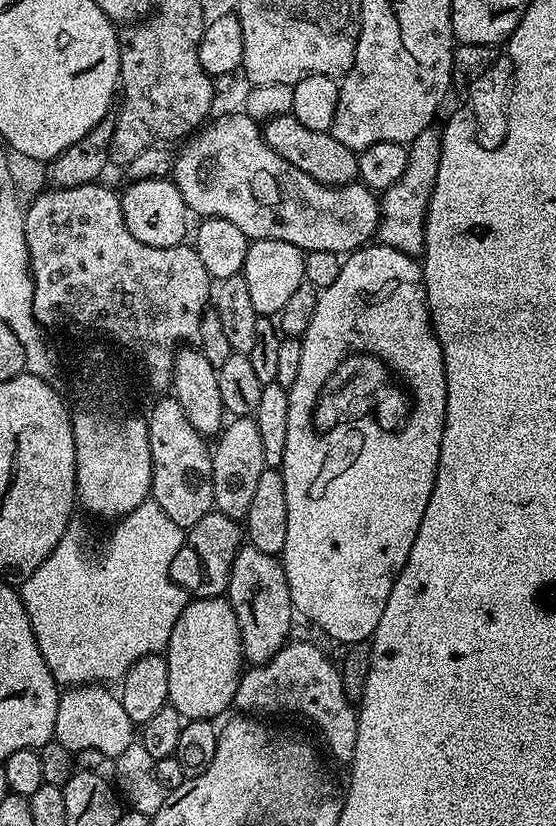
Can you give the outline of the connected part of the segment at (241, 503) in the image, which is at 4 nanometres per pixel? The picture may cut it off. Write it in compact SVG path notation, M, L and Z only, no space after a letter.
M252 416L232 418L225 423L212 453L212 485L215 511L226 514L226 518L237 522L243 521L250 510L250 502L256 493L258 477L263 474L265 466L262 458L262 436Z

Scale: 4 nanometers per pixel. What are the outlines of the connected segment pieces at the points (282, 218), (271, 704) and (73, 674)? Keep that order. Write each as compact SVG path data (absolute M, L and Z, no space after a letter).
M243 110L236 112L228 112L225 116L209 119L207 123L199 129L198 134L193 134L183 141L181 152L177 151L174 156L174 163L170 173L171 179L176 184L178 190L189 213L195 214L200 218L211 218L220 216L226 222L234 222L234 226L238 226L238 230L242 230L242 234L246 234L249 241L254 240L281 240L282 242L290 242L290 246L298 246L301 252L307 254L309 252L317 252L318 250L326 250L337 254L347 254L356 251L357 248L363 248L369 243L370 237L376 231L376 225L380 223L380 209L378 207L377 193L371 188L367 188L365 184L353 182L350 184L322 184L310 178L310 174L306 174L302 170L298 170L298 166L290 166L290 162L286 162L286 158L282 158L276 151L264 141L264 134L261 125L257 121L252 120Z
M289 639L270 662L249 667L241 675L235 707L244 712L297 712L324 735L329 750L338 759L351 761L358 736L357 705L349 700L334 660L332 664L331 658L318 645L296 639Z
M151 498L115 521L113 528L116 529L104 553L95 552L88 545L83 530L76 527L70 526L66 534L62 534L46 562L19 585L20 601L30 618L38 650L42 650L42 658L46 658L46 666L50 666L50 674L54 674L57 684L100 686L108 682L104 680L120 682L138 658L155 656L167 649L174 622L178 622L188 604L188 593L170 578L170 562L174 562L178 550L184 545L186 532L170 522L166 510Z

